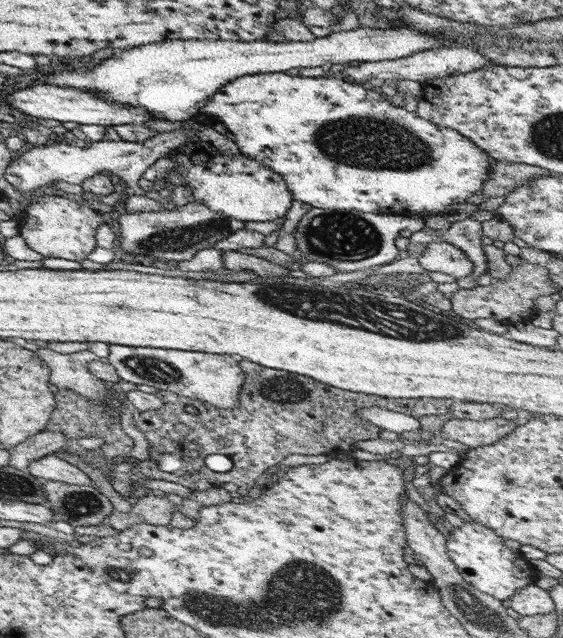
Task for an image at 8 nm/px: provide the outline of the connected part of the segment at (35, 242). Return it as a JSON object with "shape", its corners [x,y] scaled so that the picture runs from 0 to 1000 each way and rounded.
{"shape":[[[75,306],[55,315],[28,343],[32,370],[44,376],[55,392],[76,404],[107,404],[139,412],[155,406],[155,400],[171,389],[171,359],[187,350],[185,340],[147,318],[91,306]]]}

